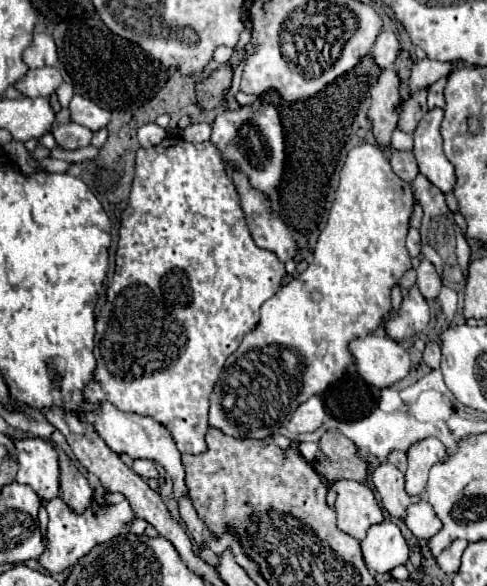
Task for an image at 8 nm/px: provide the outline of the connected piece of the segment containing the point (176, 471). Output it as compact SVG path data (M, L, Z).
M105 402L101 406L99 412L95 414L83 414L85 420L89 424L95 426L97 434L105 440L105 444L117 452L117 454L129 454L131 458L147 458L147 460L153 460L157 464L161 464L167 474L173 478L173 494L175 494L175 500L179 504L179 512L181 512L181 520L185 522L185 530L191 534L193 542L197 548L201 548L205 544L205 526L203 522L197 518L189 498L187 498L187 488L185 488L185 466L181 462L181 452L177 450L175 446L175 440L171 436L171 432L159 424L155 418L151 416L141 416L141 414L127 414L127 412L121 412L117 410L113 404Z

